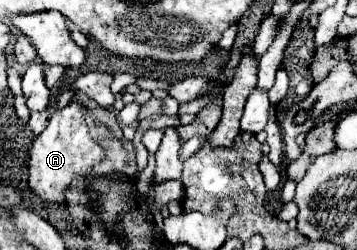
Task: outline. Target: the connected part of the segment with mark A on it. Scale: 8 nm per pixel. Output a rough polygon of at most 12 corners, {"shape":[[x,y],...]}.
{"shape":[[68,104],[32,144],[28,184],[64,202],[104,152]]}

